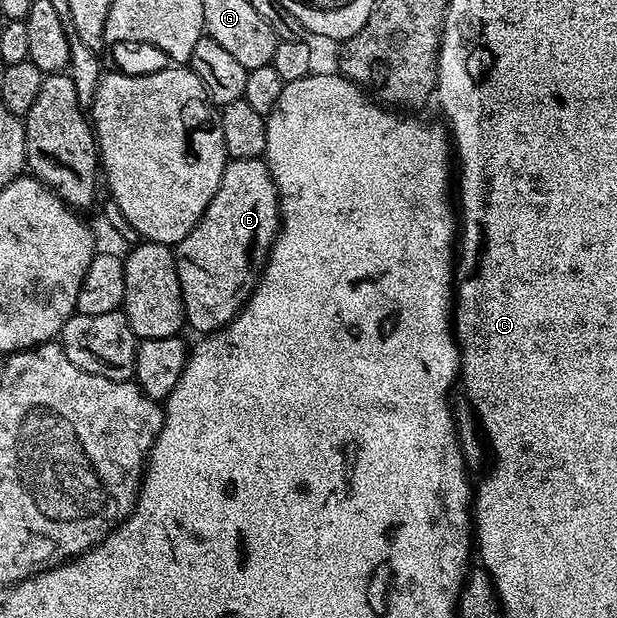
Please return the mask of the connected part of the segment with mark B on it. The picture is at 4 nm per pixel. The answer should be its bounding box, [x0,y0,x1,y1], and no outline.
[174,154,281,334]

